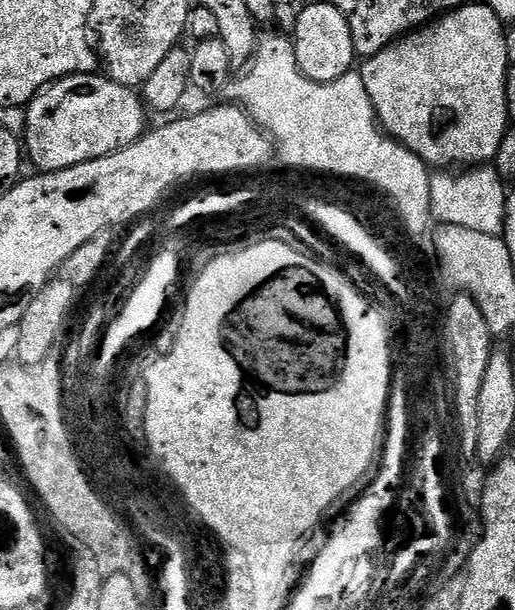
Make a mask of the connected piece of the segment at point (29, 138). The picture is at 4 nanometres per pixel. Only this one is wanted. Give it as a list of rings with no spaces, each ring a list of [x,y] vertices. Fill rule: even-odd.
[[[103,73],[71,74],[45,86],[26,107],[22,135],[26,158],[40,172],[70,168],[86,160],[110,156],[140,141],[149,125],[149,111],[131,86],[112,81]]]

